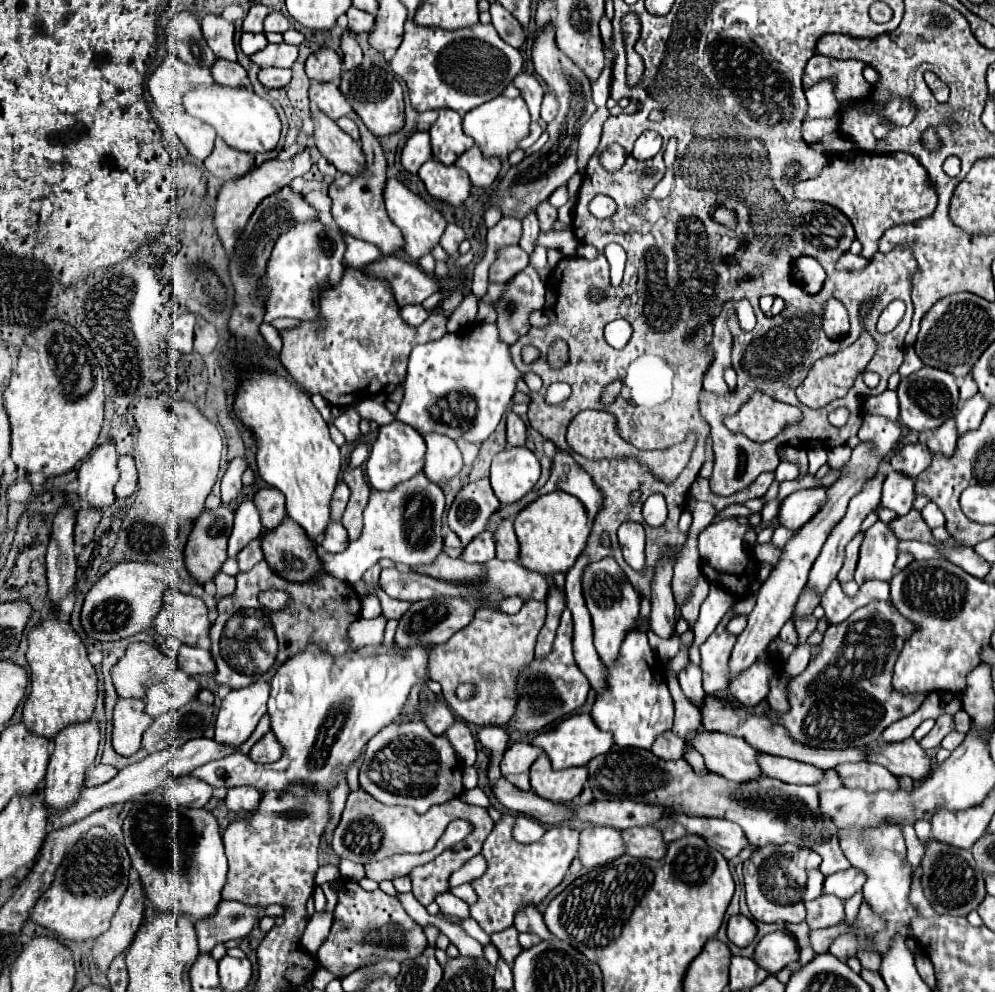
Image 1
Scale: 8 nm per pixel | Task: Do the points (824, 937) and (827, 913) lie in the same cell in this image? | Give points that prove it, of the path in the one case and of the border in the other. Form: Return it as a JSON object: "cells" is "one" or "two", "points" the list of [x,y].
{"cells":"two","points":[[811,930],[827,929],[828,927],[835,927],[836,925],[845,922]]}

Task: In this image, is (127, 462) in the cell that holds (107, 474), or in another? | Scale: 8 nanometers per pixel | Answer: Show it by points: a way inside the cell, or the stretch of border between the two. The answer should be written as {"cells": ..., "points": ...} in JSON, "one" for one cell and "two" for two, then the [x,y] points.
{"cells":"two","points":[[117,498],[114,493],[114,487],[116,486],[116,483],[119,479],[119,469],[117,468],[119,456]]}

